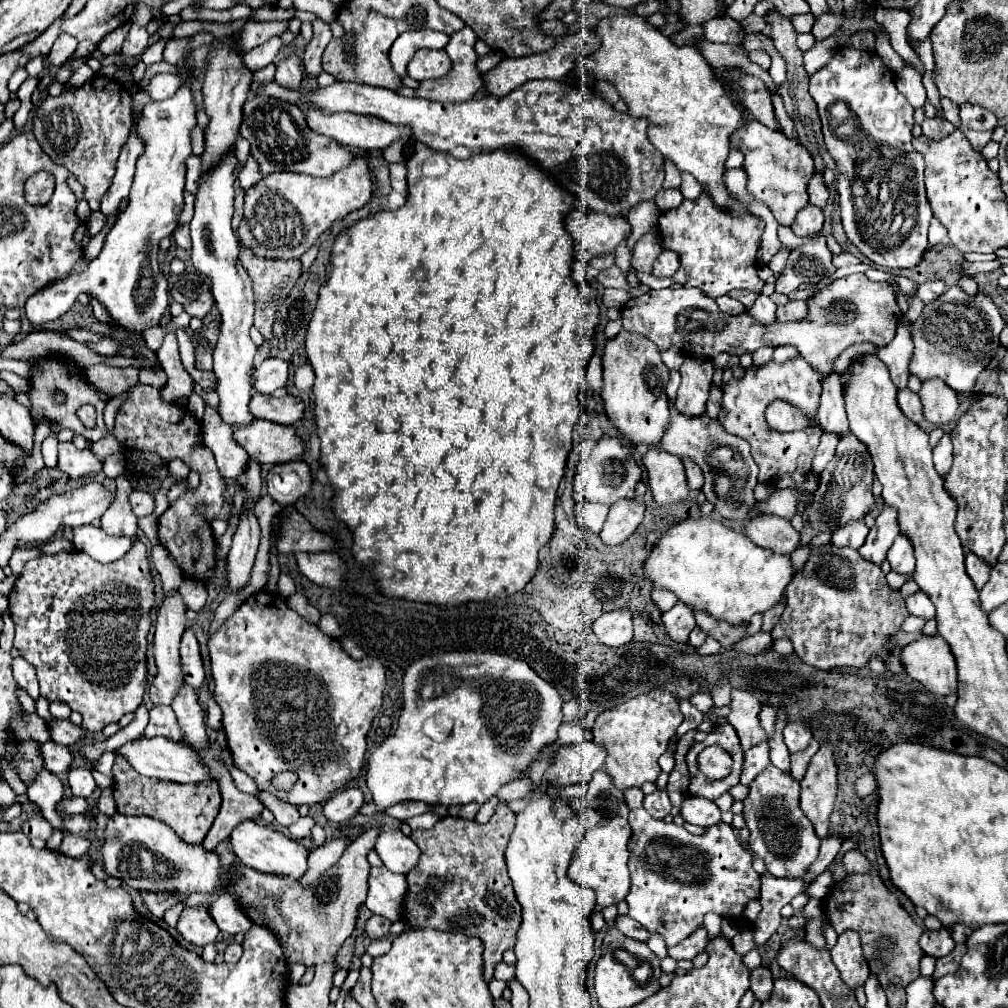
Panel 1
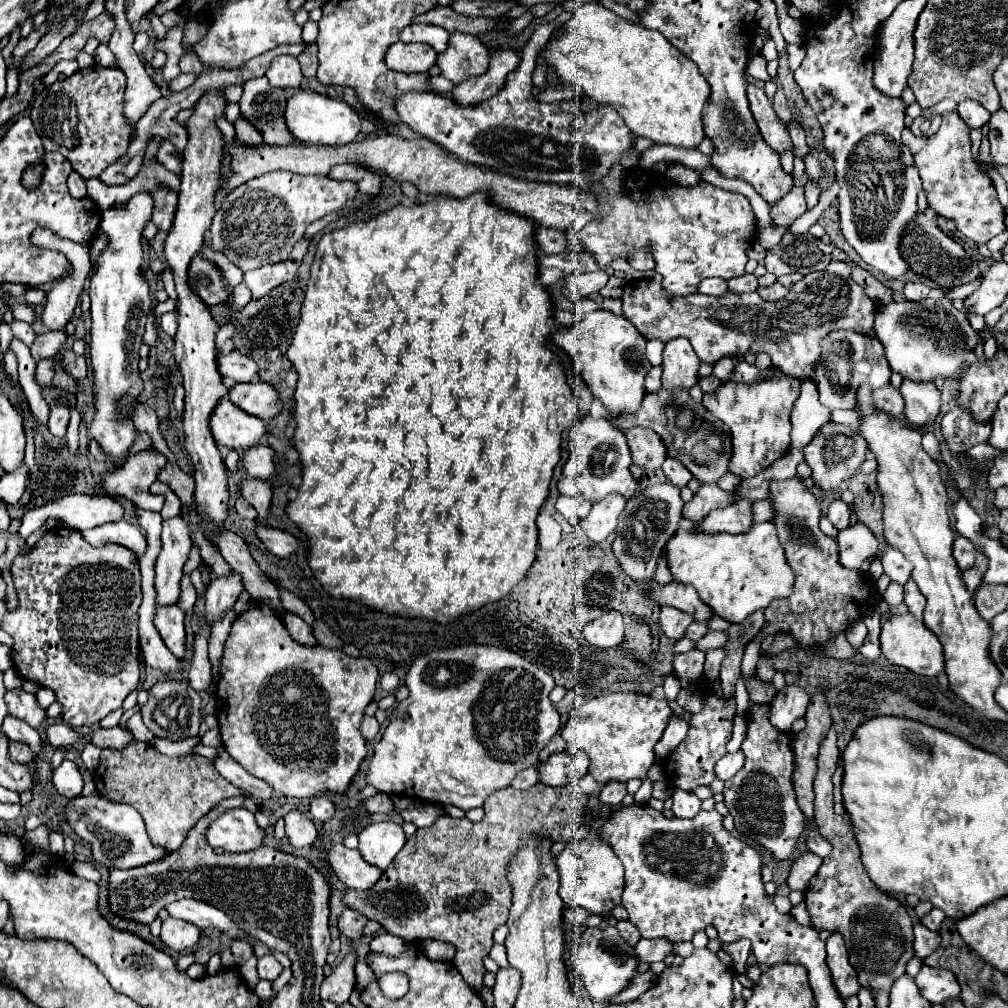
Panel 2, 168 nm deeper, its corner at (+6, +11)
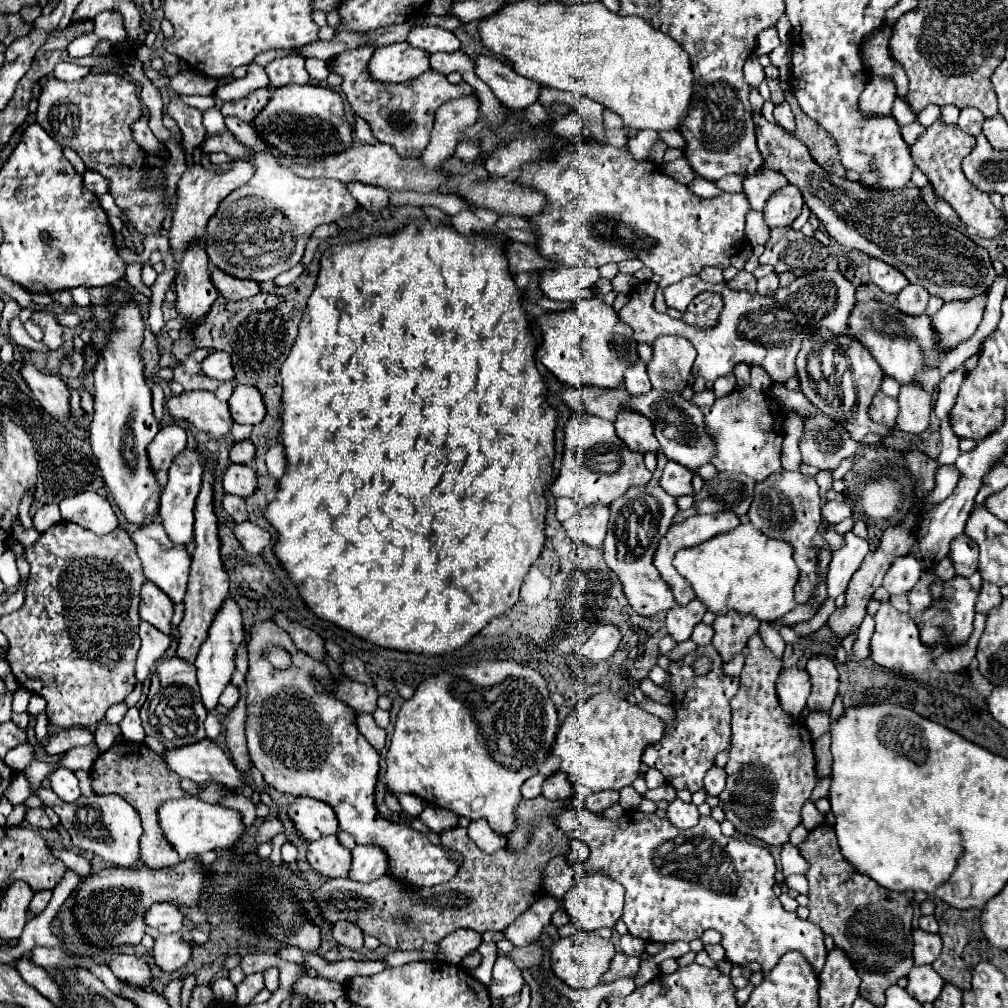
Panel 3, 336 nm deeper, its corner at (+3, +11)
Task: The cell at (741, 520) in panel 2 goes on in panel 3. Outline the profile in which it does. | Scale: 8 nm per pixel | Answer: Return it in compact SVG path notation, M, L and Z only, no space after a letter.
M716 512L716 514L710 514L710 516L708 516L708 514L696 514L696 516L688 518L688 520L684 520L682 524L672 524L672 526L670 526L670 532L668 532L668 534L660 540L660 544L658 544L658 550L656 550L656 554L654 554L654 566L658 568L662 580L664 580L666 584L670 584L670 588L672 588L672 592L674 592L678 604L684 606L684 604L688 604L690 600L694 600L694 590L690 588L690 584L688 584L682 576L678 576L678 570L676 570L674 564L672 564L674 554L676 554L680 548L698 546L698 544L702 544L702 542L714 538L716 534L730 532L730 530L734 530L738 524L740 524L740 520L738 520L738 516L734 516L734 512Z

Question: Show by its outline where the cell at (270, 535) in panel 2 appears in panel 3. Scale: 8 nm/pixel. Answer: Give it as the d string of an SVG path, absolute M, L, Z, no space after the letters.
M242 522L234 528L236 538L242 542L244 550L250 554L260 554L266 546L272 546L272 534L252 522Z

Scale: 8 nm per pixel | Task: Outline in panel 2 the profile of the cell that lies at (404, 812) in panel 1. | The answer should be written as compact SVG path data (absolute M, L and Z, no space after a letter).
M577 782L563 786L563 788L547 788L545 784L537 784L529 790L517 790L517 788L505 788L503 792L495 792L495 796L487 798L485 804L485 818L483 822L475 824L469 822L465 812L455 806L445 806L449 816L441 816L431 828L419 828L401 848L401 852L395 856L395 860L389 864L389 868L383 872L383 876L369 888L369 890L355 890L349 888L343 894L343 904L359 914L363 914L367 920L379 922L389 934L399 936L403 940L443 940L457 946L455 954L455 968L461 972L463 980L473 988L483 988L483 958L489 954L493 946L493 932L497 926L507 922L509 908L511 908L511 884L507 880L507 864L517 854L517 850L523 846L523 842L531 836L537 836L539 840L551 840L551 842L569 842L573 838L573 832L579 828L579 820L587 806L591 804L591 796L585 794Z

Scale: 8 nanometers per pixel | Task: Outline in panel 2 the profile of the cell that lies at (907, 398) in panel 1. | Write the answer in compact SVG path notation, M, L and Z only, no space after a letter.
M891 384L873 392L873 406L879 406L879 412L883 414L891 414L891 418L901 418L903 414L903 398Z

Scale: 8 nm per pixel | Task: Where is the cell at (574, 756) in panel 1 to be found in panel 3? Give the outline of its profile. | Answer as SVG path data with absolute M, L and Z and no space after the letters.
M562 770L548 776L542 786L542 796L546 796L548 800L562 800L572 794L574 794L572 784L570 784L570 780L566 780L566 774Z

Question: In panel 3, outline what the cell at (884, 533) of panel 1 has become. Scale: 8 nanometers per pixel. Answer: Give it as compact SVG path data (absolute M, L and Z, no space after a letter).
M854 532L844 534L842 548L838 548L838 552L832 554L828 570L828 598L836 598L842 592L846 592L850 576L858 570L858 564L862 564L868 552L870 552L868 540L856 536Z

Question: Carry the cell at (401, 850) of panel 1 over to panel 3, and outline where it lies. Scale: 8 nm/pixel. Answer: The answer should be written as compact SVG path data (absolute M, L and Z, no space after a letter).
M358 844L352 850L350 878L358 882L372 882L388 872L386 850L376 844Z

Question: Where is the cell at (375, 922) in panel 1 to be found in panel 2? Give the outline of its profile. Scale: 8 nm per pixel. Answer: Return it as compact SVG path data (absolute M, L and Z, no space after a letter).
M349 908L343 910L343 914L339 916L339 922L337 922L341 936L345 936L349 940L359 938L363 928L365 928L365 924L367 922L363 920L363 916L359 916L359 912L349 912Z

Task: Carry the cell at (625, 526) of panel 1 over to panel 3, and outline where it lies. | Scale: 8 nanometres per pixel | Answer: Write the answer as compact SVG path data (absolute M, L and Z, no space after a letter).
M594 506L594 508L582 508L578 514L574 514L570 520L566 520L562 526L566 528L566 534L576 544L586 546L602 546L602 540L606 538L606 524L610 518L608 506Z

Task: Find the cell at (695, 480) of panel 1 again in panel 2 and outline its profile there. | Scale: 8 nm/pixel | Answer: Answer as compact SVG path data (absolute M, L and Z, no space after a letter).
M667 458L663 462L663 472L667 476L667 482L677 488L683 488L693 478L691 472L687 472L687 468L683 468L683 464L679 464L679 460L671 460L671 458Z

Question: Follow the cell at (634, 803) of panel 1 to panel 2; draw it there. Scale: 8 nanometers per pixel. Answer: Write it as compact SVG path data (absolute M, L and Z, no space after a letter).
M613 780L613 782L603 784L603 788L601 788L601 792L599 792L599 802L609 804L609 806L615 806L615 804L619 804L619 802L625 798L625 794L627 794L625 784Z

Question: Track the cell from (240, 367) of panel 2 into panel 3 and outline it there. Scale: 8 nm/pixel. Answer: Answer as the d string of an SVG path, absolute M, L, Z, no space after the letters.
M212 352L202 362L202 372L214 380L234 380L236 376L232 368L232 360L230 356L226 356L226 352Z

